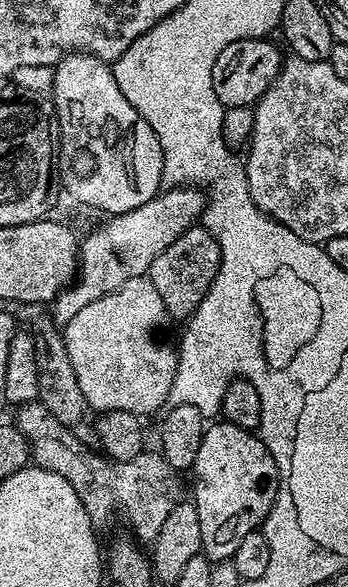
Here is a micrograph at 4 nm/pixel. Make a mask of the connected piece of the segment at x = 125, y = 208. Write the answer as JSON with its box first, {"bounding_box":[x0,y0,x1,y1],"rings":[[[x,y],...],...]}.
{"bounding_box":[52,52,164,216],"rings":[[[88,52],[62,57],[62,61],[54,68],[52,108],[56,113],[56,132],[60,137],[56,164],[60,176],[62,172],[62,184],[68,195],[110,216],[136,210],[158,195],[164,184],[162,142],[152,126],[148,126],[148,122],[139,114],[138,108],[132,106],[128,98],[124,98],[120,86],[116,86],[114,69],[107,61],[91,56]]]}

